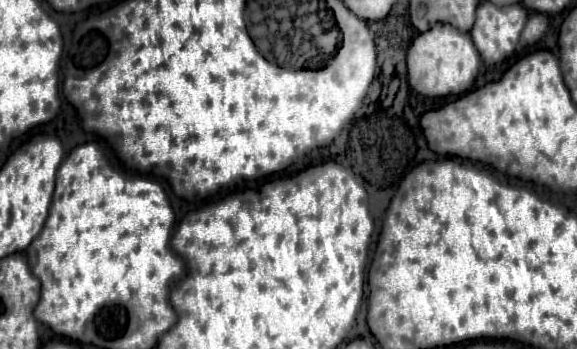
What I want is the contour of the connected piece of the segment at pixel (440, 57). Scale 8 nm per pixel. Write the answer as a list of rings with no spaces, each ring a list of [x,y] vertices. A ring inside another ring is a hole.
[[[434,23],[428,31],[420,33],[414,41],[412,47],[408,49],[408,83],[410,87],[422,95],[422,97],[446,97],[446,95],[460,95],[466,89],[470,89],[476,73],[480,67],[480,55],[472,43],[470,33],[462,33],[450,23]]]

